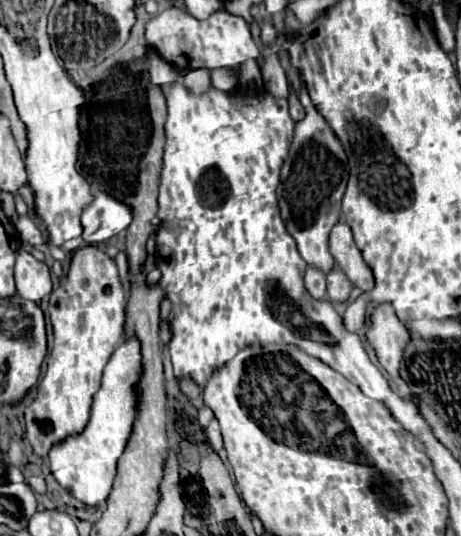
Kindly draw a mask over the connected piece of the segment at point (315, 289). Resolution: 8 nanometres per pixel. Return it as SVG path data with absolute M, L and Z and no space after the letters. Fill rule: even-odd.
M307 266L307 270L305 270L305 288L309 290L309 294L313 298L323 298L325 296L325 274L315 266Z

